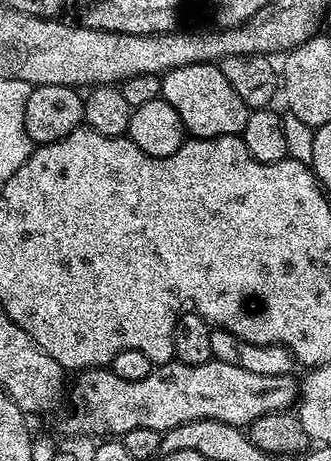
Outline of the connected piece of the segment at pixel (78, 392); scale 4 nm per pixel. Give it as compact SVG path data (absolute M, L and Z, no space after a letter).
M173 359L165 365L155 366L152 373L146 375L146 379L138 379L138 383L130 383L130 379L118 379L118 375L114 375L108 367L85 369L77 377L80 378L70 385L72 414L65 419L64 425L72 433L93 433L96 439L122 435L126 431L134 431L134 427L146 427L149 431L158 431L163 435L182 423L198 419L214 419L218 423L247 427L254 423L254 419L291 410L298 401L298 381L295 381L295 376L254 375L251 371L242 371L242 367L215 359L201 365L187 365Z

